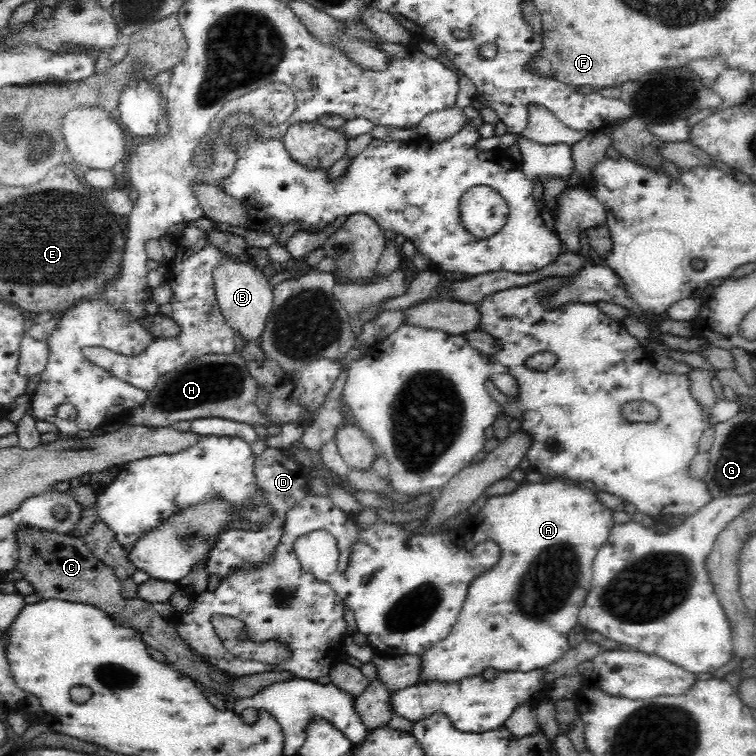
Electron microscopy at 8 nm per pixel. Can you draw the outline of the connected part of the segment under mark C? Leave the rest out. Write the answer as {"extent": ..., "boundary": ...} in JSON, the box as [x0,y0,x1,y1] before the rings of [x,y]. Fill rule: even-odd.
{"extent":[14,529,212,690],"boundary":[[[24,529],[19,534],[18,546],[20,546],[19,560],[14,570],[21,572],[22,579],[34,587],[32,594],[36,592],[38,596],[44,596],[44,598],[90,603],[106,610],[112,618],[126,620],[121,623],[128,623],[133,630],[140,631],[145,644],[166,654],[168,662],[172,666],[176,666],[176,670],[184,670],[184,674],[192,676],[196,682],[200,682],[212,690],[212,682],[208,682],[208,670],[204,670],[204,666],[200,666],[200,662],[196,662],[196,658],[192,658],[192,656],[200,655],[193,654],[188,646],[184,645],[184,641],[180,641],[173,620],[170,624],[166,624],[164,622],[166,619],[152,608],[152,603],[134,594],[128,594],[113,570],[97,556],[94,556],[80,537],[70,537],[49,532],[49,530]]]}

